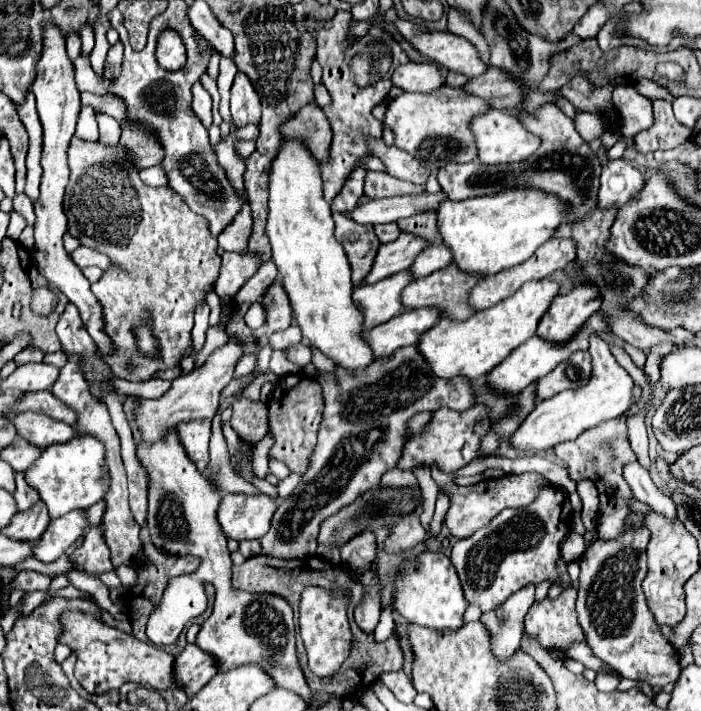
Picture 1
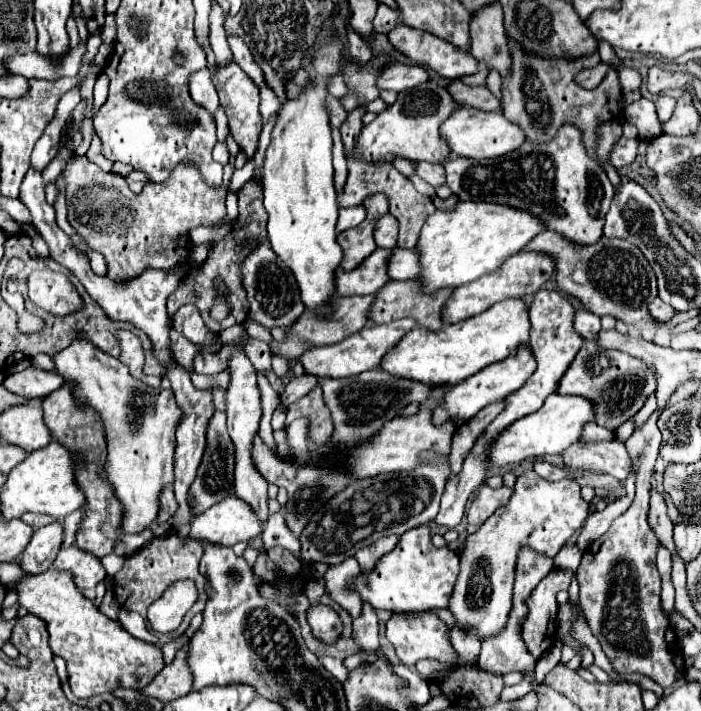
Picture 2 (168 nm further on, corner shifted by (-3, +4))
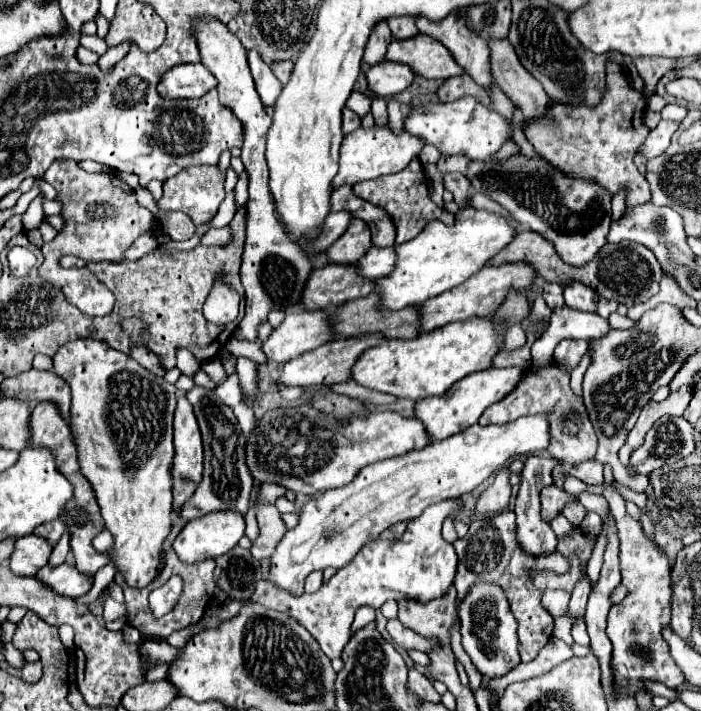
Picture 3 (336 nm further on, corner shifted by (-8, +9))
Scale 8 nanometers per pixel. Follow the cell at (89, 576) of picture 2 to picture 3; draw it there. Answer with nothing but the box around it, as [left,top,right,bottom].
[35,563,93,597]

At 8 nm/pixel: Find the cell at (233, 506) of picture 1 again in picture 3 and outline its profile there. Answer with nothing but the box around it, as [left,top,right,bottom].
[173,511,245,563]

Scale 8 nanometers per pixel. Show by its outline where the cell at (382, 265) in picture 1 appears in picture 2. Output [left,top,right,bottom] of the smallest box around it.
[336,248,390,296]

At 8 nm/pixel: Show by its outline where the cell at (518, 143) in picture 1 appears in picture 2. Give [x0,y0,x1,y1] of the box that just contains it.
[440,106,526,160]

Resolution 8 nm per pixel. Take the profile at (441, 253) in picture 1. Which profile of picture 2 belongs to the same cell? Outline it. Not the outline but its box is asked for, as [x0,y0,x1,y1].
[388,248,418,280]

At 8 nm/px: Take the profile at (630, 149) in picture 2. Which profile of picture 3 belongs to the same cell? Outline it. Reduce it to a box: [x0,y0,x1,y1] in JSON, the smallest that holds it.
[525,61,651,207]

